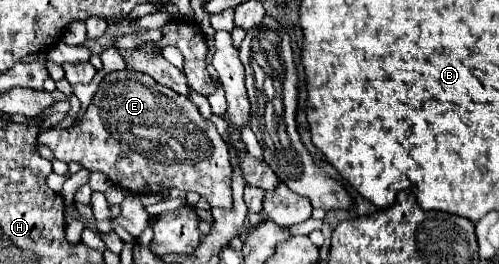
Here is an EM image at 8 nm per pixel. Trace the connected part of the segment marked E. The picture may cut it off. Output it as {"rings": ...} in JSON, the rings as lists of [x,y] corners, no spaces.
{"rings":[[[120,69],[108,73],[102,81],[98,91],[92,97],[92,103],[84,111],[80,123],[58,129],[46,127],[38,135],[38,145],[46,145],[52,149],[54,157],[64,163],[78,161],[88,171],[104,173],[114,185],[134,193],[134,195],[150,195],[160,193],[166,189],[180,189],[184,193],[194,191],[204,197],[210,207],[230,209],[232,207],[232,189],[230,189],[230,155],[228,145],[216,131],[210,119],[204,119],[196,105],[190,103],[184,95],[170,91],[170,87],[162,87],[150,75]]]}

